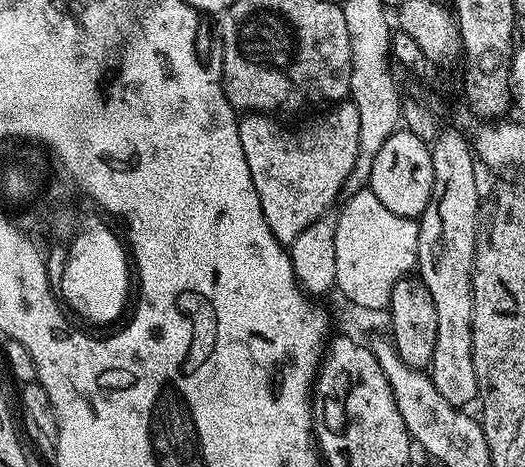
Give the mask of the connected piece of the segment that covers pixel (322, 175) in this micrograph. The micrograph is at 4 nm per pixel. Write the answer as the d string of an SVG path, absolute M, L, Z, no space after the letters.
M345 100L333 105L329 110L332 111L325 118L316 118L309 126L300 126L297 130L283 126L280 123L283 121L263 112L248 112L240 118L242 152L246 152L246 164L250 164L250 176L254 180L254 188L258 188L258 200L262 200L262 216L266 216L270 232L274 232L277 240L285 244L291 244L310 224L314 224L337 205L346 178L358 158L358 108L351 100Z

